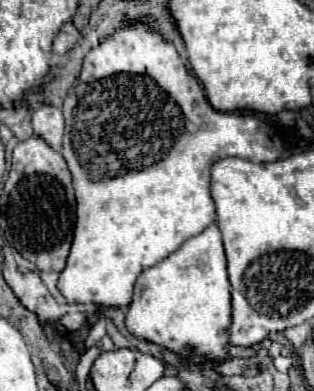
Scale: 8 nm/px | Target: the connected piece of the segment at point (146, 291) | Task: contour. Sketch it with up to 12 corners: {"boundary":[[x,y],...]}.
{"boundary":[[212,223],[144,269],[132,335],[228,359],[230,283]]}

